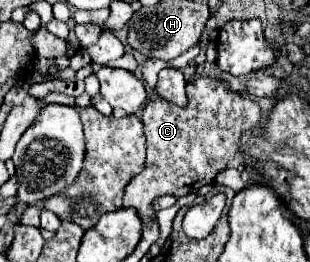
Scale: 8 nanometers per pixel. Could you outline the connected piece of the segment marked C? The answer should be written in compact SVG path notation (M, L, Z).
M197 76L195 80L191 80L187 84L187 98L189 98L189 106L187 108L179 108L175 104L169 104L165 100L153 100L145 106L143 110L143 126L145 126L145 138L147 138L147 162L141 174L137 174L125 188L123 194L123 206L125 208L135 208L139 212L139 218L143 220L143 224L151 226L155 220L155 210L153 210L153 202L165 194L173 194L173 192L189 192L193 188L193 184L203 182L205 176L209 178L209 182L215 180L217 172L221 172L223 168L229 166L229 162L239 156L241 152L241 136L247 130L255 130L261 124L263 112L261 106L251 100L247 94L241 94L237 90L233 90L227 82L223 80L213 80L207 76Z

